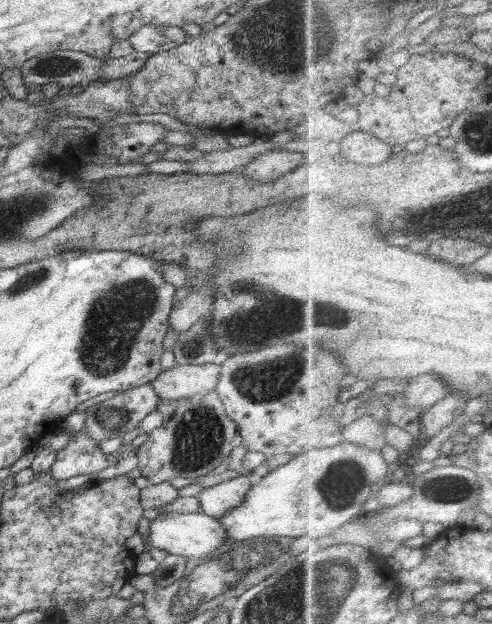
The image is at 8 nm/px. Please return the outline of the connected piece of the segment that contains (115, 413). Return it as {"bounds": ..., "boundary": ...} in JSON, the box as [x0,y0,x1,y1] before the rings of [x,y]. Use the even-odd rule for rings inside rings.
{"bounds":[84,384,160,441],"boundary":[[[151,384],[118,392],[110,399],[87,408],[84,429],[97,441],[117,437],[117,433],[135,429],[144,415],[157,409],[160,400]]]}

